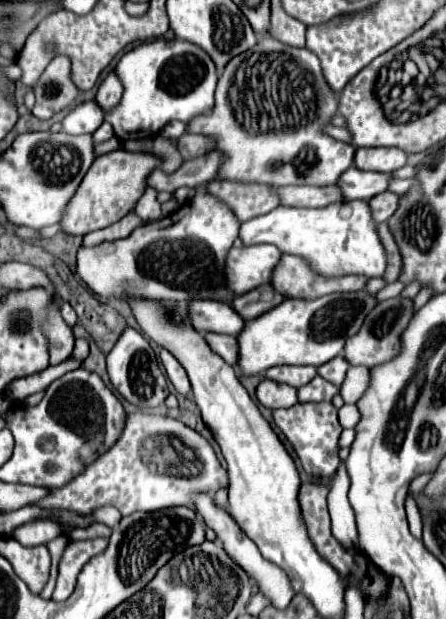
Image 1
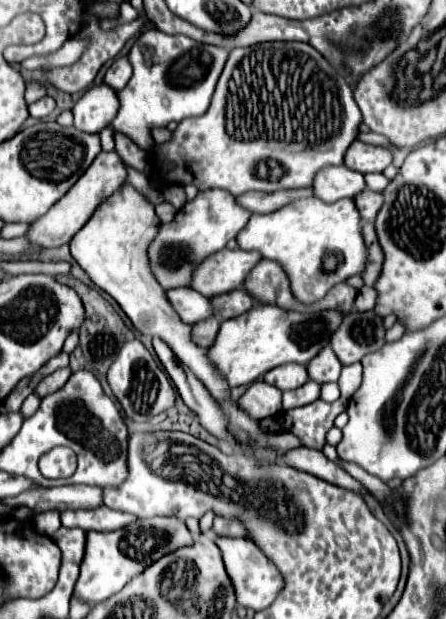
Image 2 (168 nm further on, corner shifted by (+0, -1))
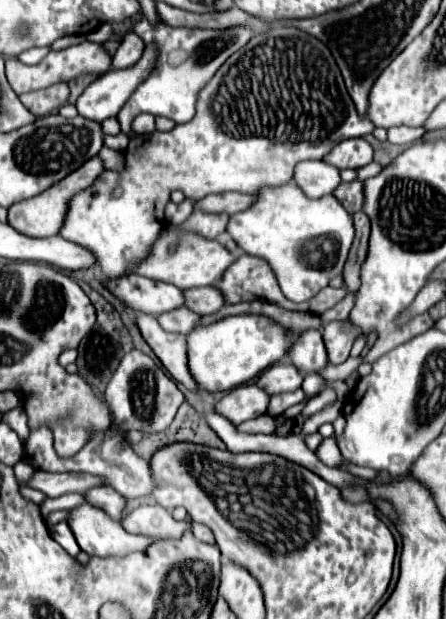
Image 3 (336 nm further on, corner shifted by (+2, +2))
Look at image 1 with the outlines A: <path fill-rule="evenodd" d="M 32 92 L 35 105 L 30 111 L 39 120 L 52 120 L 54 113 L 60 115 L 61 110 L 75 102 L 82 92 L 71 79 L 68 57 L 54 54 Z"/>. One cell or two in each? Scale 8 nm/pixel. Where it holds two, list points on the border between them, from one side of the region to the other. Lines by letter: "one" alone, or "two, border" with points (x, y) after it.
A: one

